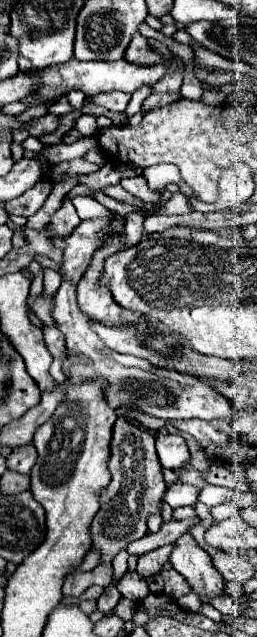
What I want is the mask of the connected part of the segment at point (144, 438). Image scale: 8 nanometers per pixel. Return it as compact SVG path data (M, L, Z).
M119 417L115 421L115 429L113 429L113 439L111 439L111 459L109 459L109 471L111 471L111 483L109 487L103 489L101 493L101 511L97 513L97 517L91 523L91 535L93 535L93 547L99 549L103 553L101 563L91 571L91 573L73 573L65 579L63 583L63 593L69 597L79 597L87 587L91 585L101 585L107 587L113 583L113 567L111 561L113 557L121 551L127 549L127 545L135 539L141 539L147 533L147 517L151 513L159 513L159 503L163 499L163 493L167 489L165 481L163 481L163 471L161 471L161 463L157 459L157 451L155 451L155 437L151 433L145 433L133 425L129 425L123 417Z

